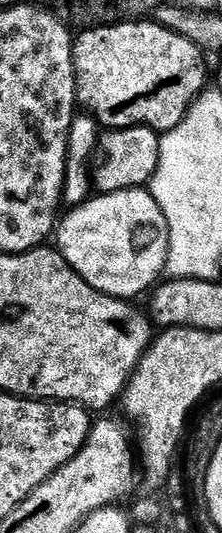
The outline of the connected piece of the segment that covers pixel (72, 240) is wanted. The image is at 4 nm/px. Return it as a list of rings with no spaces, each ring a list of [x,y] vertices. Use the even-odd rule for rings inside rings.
[[[149,190],[128,191],[124,198],[114,197],[107,203],[110,204],[103,209],[102,215],[95,219],[76,215],[68,218],[66,224],[64,221],[56,235],[57,246],[66,264],[92,290],[111,301],[130,301],[126,299],[134,299],[145,291],[145,295],[153,292],[167,274],[170,230],[166,228],[160,205],[156,205]]]

